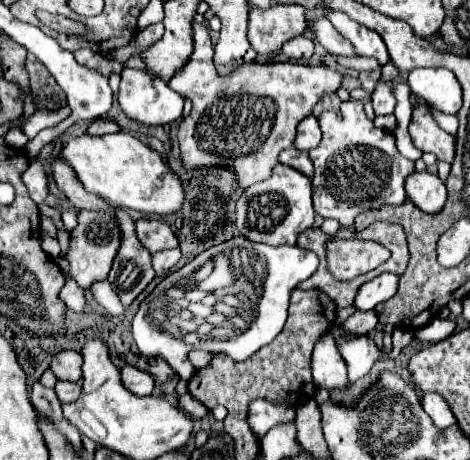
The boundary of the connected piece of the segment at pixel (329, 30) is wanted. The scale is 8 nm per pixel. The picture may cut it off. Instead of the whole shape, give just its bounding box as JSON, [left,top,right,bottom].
[307,18,355,56]

